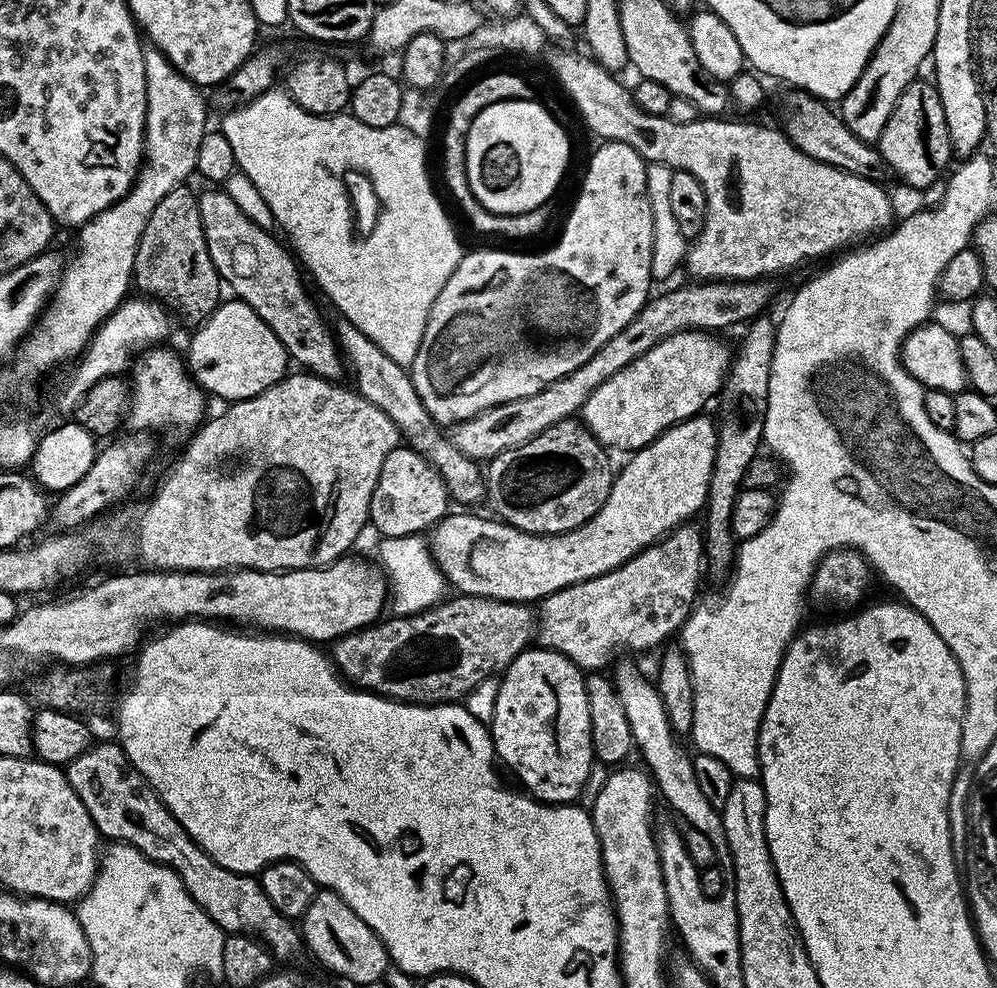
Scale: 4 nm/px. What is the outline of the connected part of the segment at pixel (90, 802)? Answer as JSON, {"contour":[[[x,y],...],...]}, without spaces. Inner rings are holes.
{"contour":[[[93,743],[66,765],[66,775],[101,837],[108,842],[119,841],[134,846],[146,854],[146,858],[174,870],[178,878],[182,878],[182,886],[186,886],[190,898],[206,910],[208,917],[224,933],[243,932],[246,936],[256,937],[277,961],[288,960],[296,951],[301,951],[299,927],[270,906],[270,898],[266,898],[259,879],[218,866],[206,850],[197,846],[178,818],[174,818],[160,801],[160,795],[129,762],[119,743]]]}

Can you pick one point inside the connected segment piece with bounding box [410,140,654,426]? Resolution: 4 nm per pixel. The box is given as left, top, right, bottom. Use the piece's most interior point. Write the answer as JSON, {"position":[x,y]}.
{"position":[507,324]}

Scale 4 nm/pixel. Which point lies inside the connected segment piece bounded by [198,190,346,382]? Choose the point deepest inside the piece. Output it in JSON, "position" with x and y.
{"position":[262,273]}

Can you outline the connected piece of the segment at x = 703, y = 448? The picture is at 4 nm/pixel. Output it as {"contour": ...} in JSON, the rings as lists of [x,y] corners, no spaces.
{"contour":[[[697,414],[690,420],[668,428],[645,448],[635,449],[624,469],[615,473],[608,501],[582,526],[556,536],[523,532],[505,524],[499,518],[487,520],[484,516],[471,516],[471,511],[456,510],[437,522],[430,532],[430,549],[433,559],[445,581],[456,587],[457,593],[466,596],[489,596],[495,600],[539,602],[563,588],[598,578],[610,570],[633,560],[657,540],[663,540],[669,532],[681,527],[696,511],[705,507],[710,486],[710,474],[714,470],[717,425],[708,414]]]}

